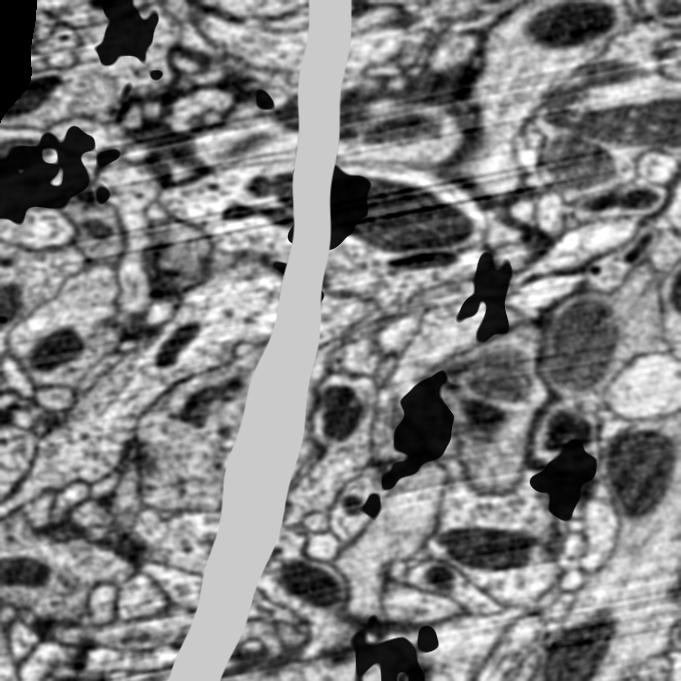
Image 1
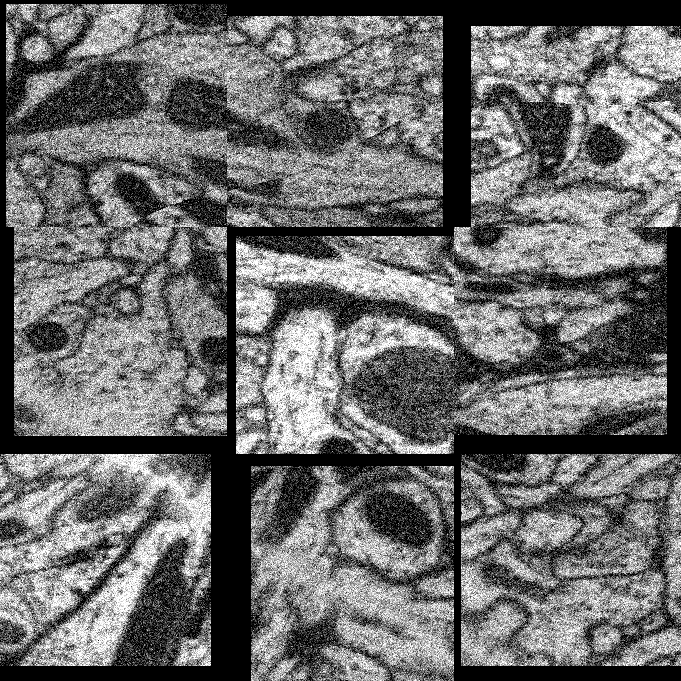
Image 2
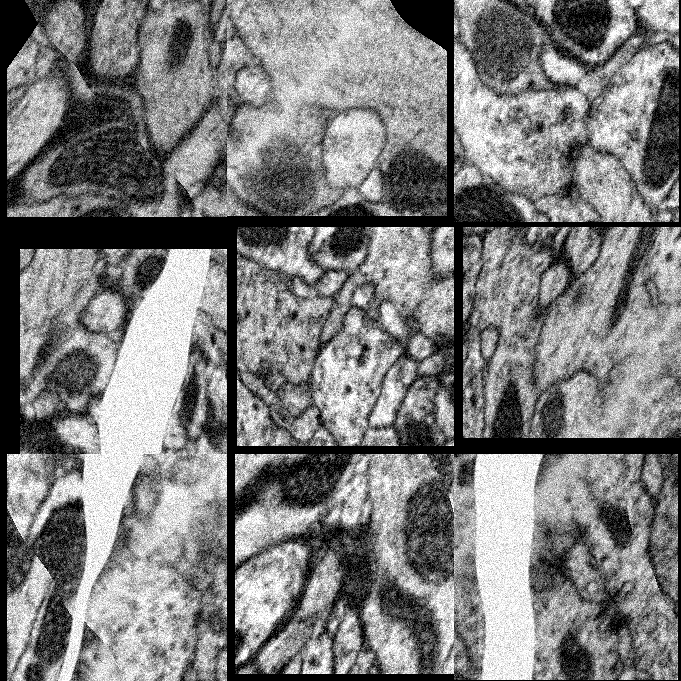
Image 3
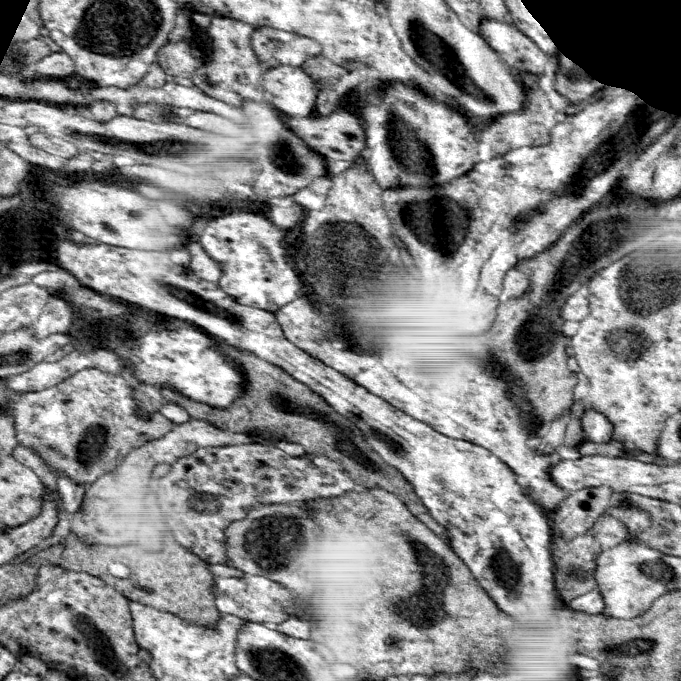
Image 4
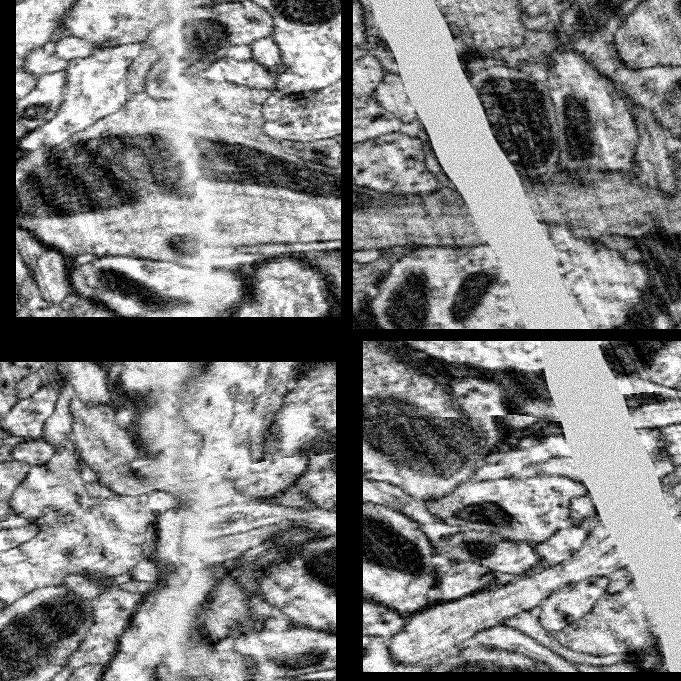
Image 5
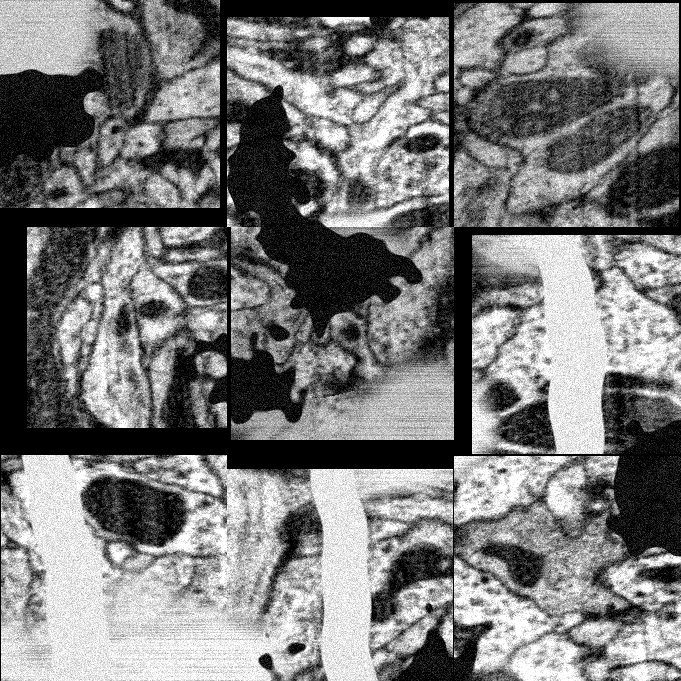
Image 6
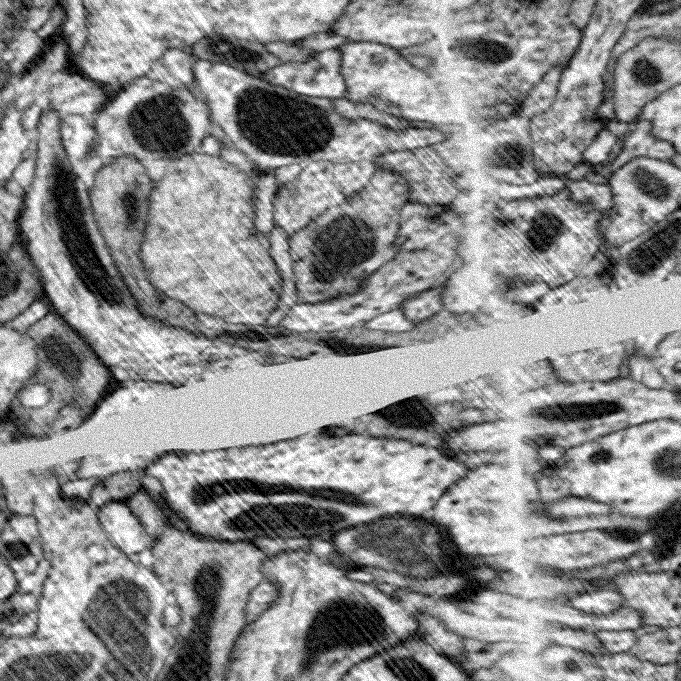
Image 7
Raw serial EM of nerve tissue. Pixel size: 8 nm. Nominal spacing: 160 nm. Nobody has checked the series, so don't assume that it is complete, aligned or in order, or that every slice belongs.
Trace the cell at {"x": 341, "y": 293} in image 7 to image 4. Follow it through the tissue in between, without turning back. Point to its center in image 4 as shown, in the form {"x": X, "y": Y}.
{"x": 282, "y": 541}

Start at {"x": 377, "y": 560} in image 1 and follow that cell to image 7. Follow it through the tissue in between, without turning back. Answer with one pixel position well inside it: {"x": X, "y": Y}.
{"x": 203, "y": 254}

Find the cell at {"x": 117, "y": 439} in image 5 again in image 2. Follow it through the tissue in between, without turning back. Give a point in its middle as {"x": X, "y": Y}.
{"x": 220, "y": 346}

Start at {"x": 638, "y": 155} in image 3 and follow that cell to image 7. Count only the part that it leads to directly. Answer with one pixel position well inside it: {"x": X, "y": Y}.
{"x": 79, "y": 136}

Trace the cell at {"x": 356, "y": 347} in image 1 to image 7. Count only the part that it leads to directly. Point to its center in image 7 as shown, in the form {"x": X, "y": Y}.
{"x": 434, "y": 232}

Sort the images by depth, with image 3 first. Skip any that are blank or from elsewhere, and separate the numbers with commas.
3, 1, 6, 7, 4, 2, 5

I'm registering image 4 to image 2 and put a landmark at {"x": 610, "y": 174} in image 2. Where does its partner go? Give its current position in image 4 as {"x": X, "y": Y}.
{"x": 92, "y": 436}

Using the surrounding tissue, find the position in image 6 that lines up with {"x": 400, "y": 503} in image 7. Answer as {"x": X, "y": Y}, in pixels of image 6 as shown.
{"x": 480, "y": 632}

